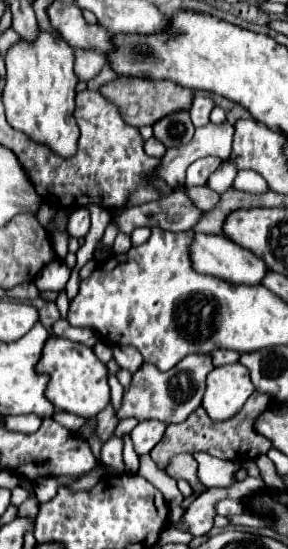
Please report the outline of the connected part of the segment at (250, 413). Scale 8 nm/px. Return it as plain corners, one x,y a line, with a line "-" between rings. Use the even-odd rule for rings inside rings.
254,391
254,393
250,395
250,399
246,401
246,405
244,405
234,417
230,417
230,419
226,419
226,421
212,421
212,419
206,415
206,411
204,411
202,407
198,407
184,423
170,425
170,427
166,429
164,439
150,451
150,457
152,457
152,461
154,461
160,469
166,467
166,463
170,461
172,455
182,453
182,451
188,451
188,453
206,451
206,453
210,453
210,455
214,455
214,457
220,457
220,459
232,459
232,457
236,457
238,463
242,463
242,461
252,461
252,459
256,459
258,455
268,453
270,447
272,447
262,435
254,433
254,421
256,421
256,417
268,407
268,403
270,403
270,397
268,397
266,393

